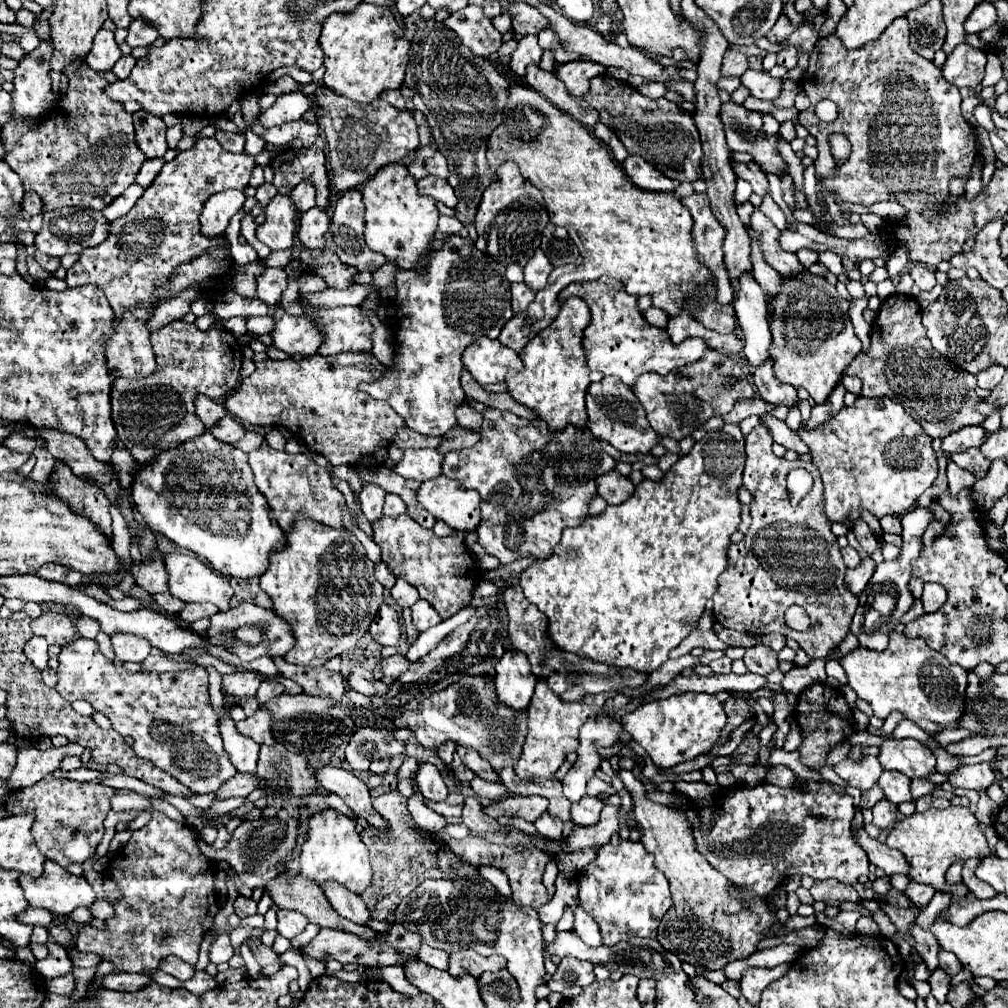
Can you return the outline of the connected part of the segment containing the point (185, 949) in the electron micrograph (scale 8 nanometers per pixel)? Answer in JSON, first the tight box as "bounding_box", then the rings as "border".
{"bounding_box":[75,812,219,973],"border":[[[154,812],[150,822],[143,828],[136,830],[127,845],[111,861],[109,873],[111,879],[117,883],[123,899],[119,899],[113,909],[115,915],[105,919],[105,927],[95,929],[91,925],[81,925],[75,947],[85,953],[97,953],[101,961],[109,961],[115,967],[115,973],[121,971],[151,971],[157,969],[161,959],[169,955],[177,955],[183,961],[195,965],[199,943],[203,941],[205,933],[213,929],[213,919],[219,911],[219,899],[213,885],[215,867],[209,859],[201,855],[195,845],[197,831],[169,819],[159,812]]]}

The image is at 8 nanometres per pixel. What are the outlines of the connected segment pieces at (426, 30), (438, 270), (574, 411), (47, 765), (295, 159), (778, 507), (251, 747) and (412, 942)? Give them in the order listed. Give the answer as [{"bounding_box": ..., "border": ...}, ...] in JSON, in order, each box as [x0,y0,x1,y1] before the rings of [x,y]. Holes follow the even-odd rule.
[{"bounding_box":[405,21,509,239],"border":[[[417,21],[417,33],[411,47],[445,47],[411,49],[405,85],[413,91],[415,109],[427,115],[437,147],[449,163],[451,175],[447,181],[451,187],[455,187],[455,195],[459,199],[459,205],[455,207],[457,219],[469,229],[471,239],[475,239],[477,235],[471,229],[475,209],[485,187],[495,181],[495,173],[489,171],[485,159],[487,139],[503,121],[503,109],[509,101],[509,83],[497,73],[491,61],[475,57],[469,49],[461,49],[459,37],[447,37],[447,29],[441,21]]]},{"bounding_box":[359,235,513,435],"border":[[[449,235],[443,239],[443,249],[431,251],[429,257],[419,261],[417,269],[399,271],[395,277],[397,295],[393,299],[397,333],[395,333],[395,351],[393,365],[381,365],[381,377],[371,383],[359,383],[359,391],[371,395],[373,399],[387,401],[403,419],[405,425],[421,435],[445,435],[455,423],[455,409],[465,397],[459,377],[463,371],[461,353],[467,345],[481,337],[497,339],[503,325],[513,317],[511,309],[511,283],[505,277],[505,265],[495,261],[475,249],[475,243],[469,237]]]},{"bounding_box":[505,297,591,429],"border":[[[569,297],[569,301],[563,301],[555,321],[541,333],[537,333],[519,353],[523,369],[509,369],[505,375],[507,391],[515,397],[515,401],[535,409],[551,429],[563,429],[565,425],[585,427],[585,393],[591,381],[581,341],[583,331],[589,325],[589,319],[589,305],[581,301],[581,297]]]},{"bounding_box":[7,743,83,789],"border":[[[69,743],[63,749],[47,749],[39,751],[35,747],[23,747],[17,753],[17,765],[7,779],[7,789],[17,789],[17,787],[27,787],[45,777],[45,771],[55,771],[55,763],[61,761],[63,755],[83,755],[83,747]]]},{"bounding_box":[271,137,329,205],"border":[[[319,137],[315,145],[307,149],[285,149],[273,157],[271,167],[275,171],[273,185],[279,193],[291,193],[291,189],[303,181],[311,179],[317,189],[317,205],[329,205],[329,177],[325,169],[325,139]]]},{"bounding_box":[713,423,857,659],"border":[[[759,423],[749,435],[747,435],[747,465],[743,471],[743,485],[753,493],[753,503],[751,503],[751,517],[753,523],[743,537],[741,543],[729,545],[729,561],[727,569],[719,575],[719,587],[717,593],[713,595],[713,615],[715,619],[729,629],[751,633],[751,635],[767,635],[767,633],[781,633],[789,639],[795,639],[803,651],[809,653],[811,659],[823,659],[827,657],[833,649],[839,647],[839,643],[845,639],[851,617],[857,609],[857,597],[845,587],[843,577],[845,577],[845,563],[841,557],[841,551],[837,547],[837,537],[831,533],[831,523],[827,521],[823,509],[813,513],[799,513],[795,507],[789,503],[789,497],[785,493],[785,475],[799,465],[797,461],[787,461],[783,457],[775,457],[771,451],[773,437],[771,431]],[[791,605],[801,605],[809,617],[811,625],[807,631],[793,631],[785,623],[785,609]]]},{"bounding_box":[219,693,259,773],"border":[[[225,693],[223,695],[223,715],[219,717],[219,731],[225,743],[225,751],[231,759],[231,763],[237,767],[237,771],[243,773],[255,773],[257,763],[257,749],[259,745],[237,731],[235,721],[231,719],[231,709],[237,705],[237,697]]]},{"bounding_box":[299,921,421,967],"border":[[[393,921],[389,923],[389,931],[383,931],[379,933],[381,937],[379,939],[363,939],[359,935],[353,935],[353,933],[347,933],[347,931],[337,931],[337,929],[321,929],[317,933],[317,937],[301,947],[299,951],[303,955],[309,955],[313,959],[335,959],[343,965],[349,965],[349,963],[357,963],[357,965],[375,965],[375,967],[385,967],[385,965],[401,965],[413,957],[417,957],[419,953],[419,947],[421,947],[421,935],[419,933],[413,933],[413,931],[407,931],[401,923]]]}]

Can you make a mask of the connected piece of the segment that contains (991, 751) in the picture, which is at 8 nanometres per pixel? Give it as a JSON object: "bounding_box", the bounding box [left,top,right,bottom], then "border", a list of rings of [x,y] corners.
{"bounding_box":[957,747,997,764],"border":[[[990,747],[979,755],[975,756],[957,756],[963,764],[977,764],[983,762],[991,762],[997,756],[997,747]]]}

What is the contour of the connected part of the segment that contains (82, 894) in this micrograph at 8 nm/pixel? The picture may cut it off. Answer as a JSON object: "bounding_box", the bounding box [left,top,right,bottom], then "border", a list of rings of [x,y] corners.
{"bounding_box":[19,859,97,915],"border":[[[49,859],[41,877],[21,875],[19,885],[31,907],[43,907],[57,915],[69,915],[79,905],[89,907],[97,899],[85,877],[71,875]]]}

